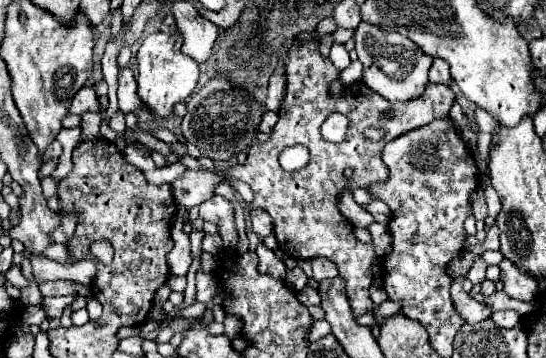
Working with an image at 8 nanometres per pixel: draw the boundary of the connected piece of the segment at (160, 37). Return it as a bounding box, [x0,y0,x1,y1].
[136,32,198,118]

